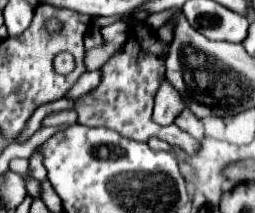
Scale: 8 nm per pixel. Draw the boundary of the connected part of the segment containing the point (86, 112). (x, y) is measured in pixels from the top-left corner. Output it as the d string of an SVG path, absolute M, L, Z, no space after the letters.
M130 24L128 40L100 68L102 70L100 84L76 100L78 124L104 126L116 130L126 138L140 142L146 142L148 138L156 136L160 140L166 140L170 146L182 148L188 154L198 152L198 142L188 132L180 130L178 126L158 126L152 120L154 96L166 74L164 72L166 56L168 56L168 44L164 44L156 34L152 34L152 30L146 24Z

